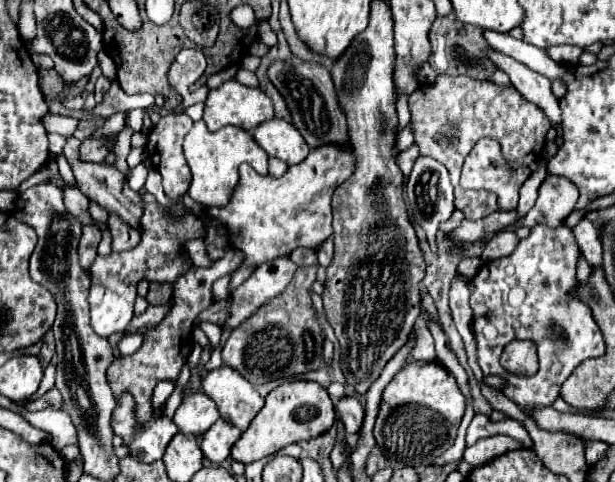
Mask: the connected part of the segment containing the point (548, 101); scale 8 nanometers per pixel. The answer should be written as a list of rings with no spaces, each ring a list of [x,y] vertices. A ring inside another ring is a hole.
[[[489,52],[489,56],[493,58],[493,62],[499,64],[499,68],[511,78],[513,86],[519,90],[519,94],[523,98],[527,98],[529,102],[533,102],[535,106],[541,106],[541,110],[545,112],[545,116],[549,118],[551,126],[559,126],[561,124],[561,108],[559,108],[559,100],[553,96],[551,92],[551,82],[529,70],[527,66],[523,66],[521,62],[505,56],[505,54],[499,54],[499,52]]]

